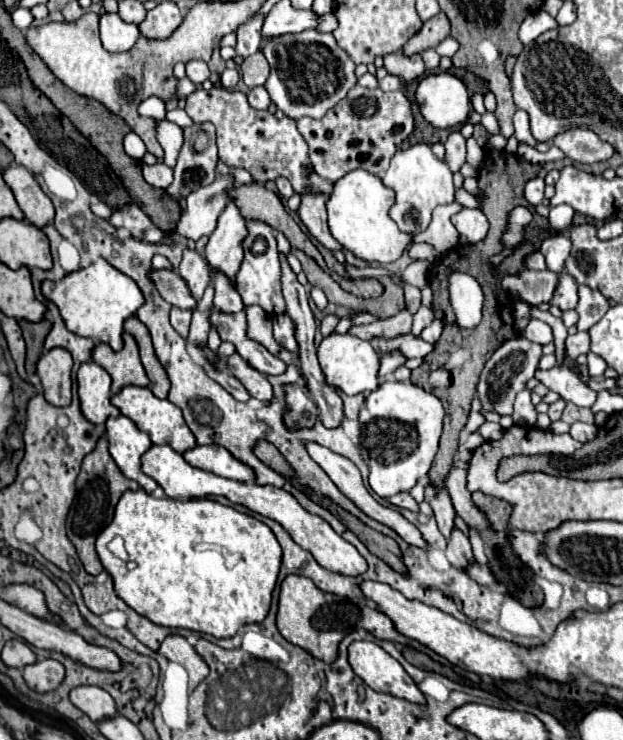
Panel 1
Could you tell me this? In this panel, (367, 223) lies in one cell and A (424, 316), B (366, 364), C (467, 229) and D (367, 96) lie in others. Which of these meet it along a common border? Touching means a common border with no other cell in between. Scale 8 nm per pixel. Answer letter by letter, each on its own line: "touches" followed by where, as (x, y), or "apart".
A: apart
B: apart
C: apart
D: touches (357, 168)

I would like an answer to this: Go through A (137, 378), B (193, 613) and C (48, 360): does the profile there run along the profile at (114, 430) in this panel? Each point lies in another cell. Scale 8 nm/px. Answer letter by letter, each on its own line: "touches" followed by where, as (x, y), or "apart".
A: apart
B: touches (146, 490)
C: apart

